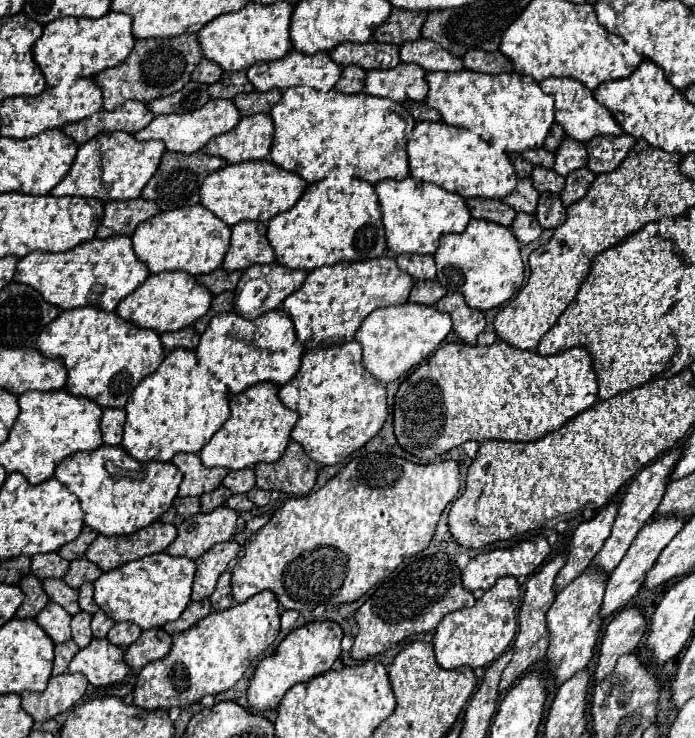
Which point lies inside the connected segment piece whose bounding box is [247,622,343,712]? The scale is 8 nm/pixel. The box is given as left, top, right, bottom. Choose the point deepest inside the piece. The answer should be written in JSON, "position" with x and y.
{"position":[312,649]}

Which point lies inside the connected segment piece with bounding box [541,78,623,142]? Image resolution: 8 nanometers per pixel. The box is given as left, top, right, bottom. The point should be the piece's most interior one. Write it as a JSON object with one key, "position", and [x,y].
{"position":[582,117]}

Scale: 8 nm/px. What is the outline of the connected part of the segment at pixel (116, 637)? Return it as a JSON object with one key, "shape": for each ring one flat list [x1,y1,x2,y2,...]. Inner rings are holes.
{"shape":[[115,622,115,626,109,630,107,634,107,640,115,646,121,646,121,648,127,648,131,646,141,634,141,628,137,624,131,624,131,622]]}

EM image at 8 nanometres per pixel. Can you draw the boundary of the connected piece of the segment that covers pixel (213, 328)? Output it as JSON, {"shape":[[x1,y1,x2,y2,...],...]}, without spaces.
{"shape":[[271,310,269,314,263,314,255,320,245,320,243,316,239,316,237,312,223,312,211,318,207,330,201,336,201,342,197,346,197,358,201,364,205,364,211,372,215,372,219,376,219,380,223,384,227,384,231,394,239,394,243,390,247,390,249,386,257,384,257,382,273,382,277,386,287,384,299,370,301,366,301,356,303,356,305,348,301,346,301,342,295,336,295,328,293,322,289,318,289,314,285,314,283,310]]}

